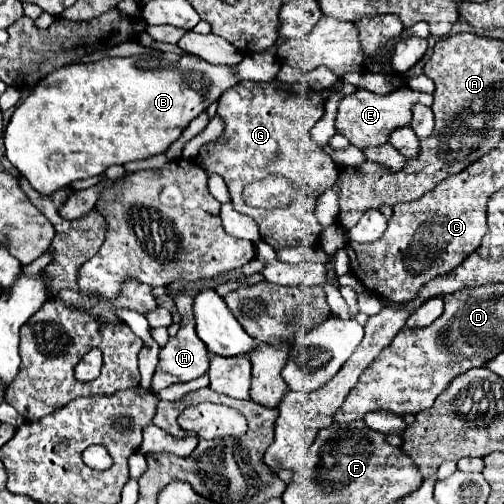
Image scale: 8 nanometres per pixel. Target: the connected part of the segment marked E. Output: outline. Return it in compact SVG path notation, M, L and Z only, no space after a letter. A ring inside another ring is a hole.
M408 87L400 88L390 95L376 95L370 91L356 91L352 95L346 95L340 101L338 113L336 113L336 131L342 133L350 145L358 147L358 149L366 149L366 147L380 147L386 145L390 139L390 133L398 127L406 126L411 121L411 109L416 103L422 105L432 105L432 95L408 89Z

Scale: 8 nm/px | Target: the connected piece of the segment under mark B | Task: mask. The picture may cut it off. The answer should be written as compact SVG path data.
M270 51L250 53L232 67L212 65L200 57L176 53L110 57L88 65L64 65L46 75L16 107L8 123L8 135L4 133L8 161L20 175L24 175L34 191L40 195L52 195L76 179L102 175L110 165L124 165L128 161L140 161L168 151L168 147L180 139L190 121L218 101L224 91L248 79L272 81L278 67L280 63Z

